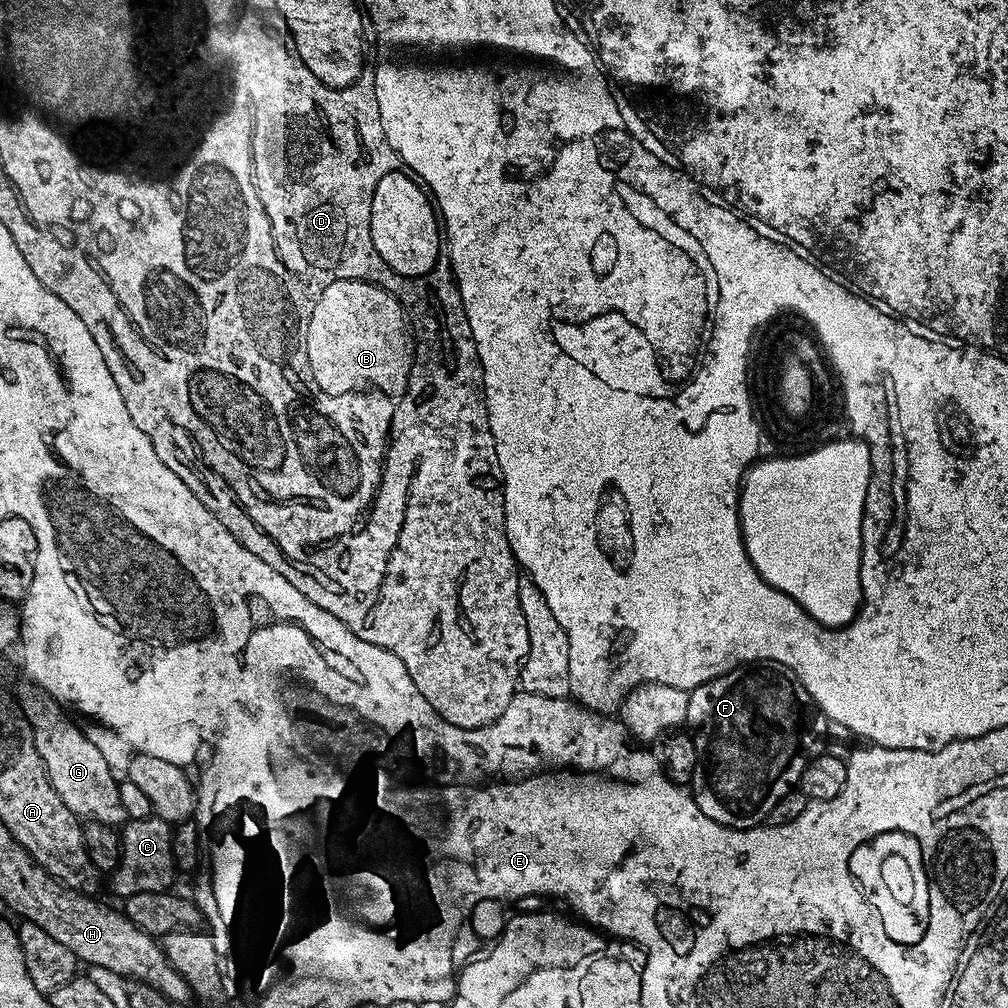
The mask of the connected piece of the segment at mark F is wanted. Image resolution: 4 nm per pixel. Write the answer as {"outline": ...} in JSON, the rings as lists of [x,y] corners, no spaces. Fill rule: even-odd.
{"outline":[[[749,662],[742,668],[730,670],[724,676],[719,676],[702,686],[691,689],[688,692],[686,728],[694,742],[696,753],[700,755],[700,762],[696,765],[690,785],[690,791],[692,797],[696,799],[698,810],[702,810],[702,814],[706,814],[706,818],[718,822],[724,828],[755,828],[763,825],[768,819],[770,810],[774,810],[775,804],[778,803],[778,798],[782,798],[787,792],[793,791],[799,785],[802,770],[806,770],[810,761],[824,751],[824,726],[825,721],[822,719],[822,713],[810,698],[810,694],[806,694],[806,686],[802,682],[798,682],[795,674],[781,664]]]}

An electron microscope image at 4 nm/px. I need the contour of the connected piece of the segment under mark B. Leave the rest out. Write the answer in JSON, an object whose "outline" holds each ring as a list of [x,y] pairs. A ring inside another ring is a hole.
{"outline":[[[350,279],[326,287],[307,323],[306,344],[314,380],[331,396],[371,388],[396,400],[409,384],[415,349],[406,313],[399,299],[377,284]]]}

